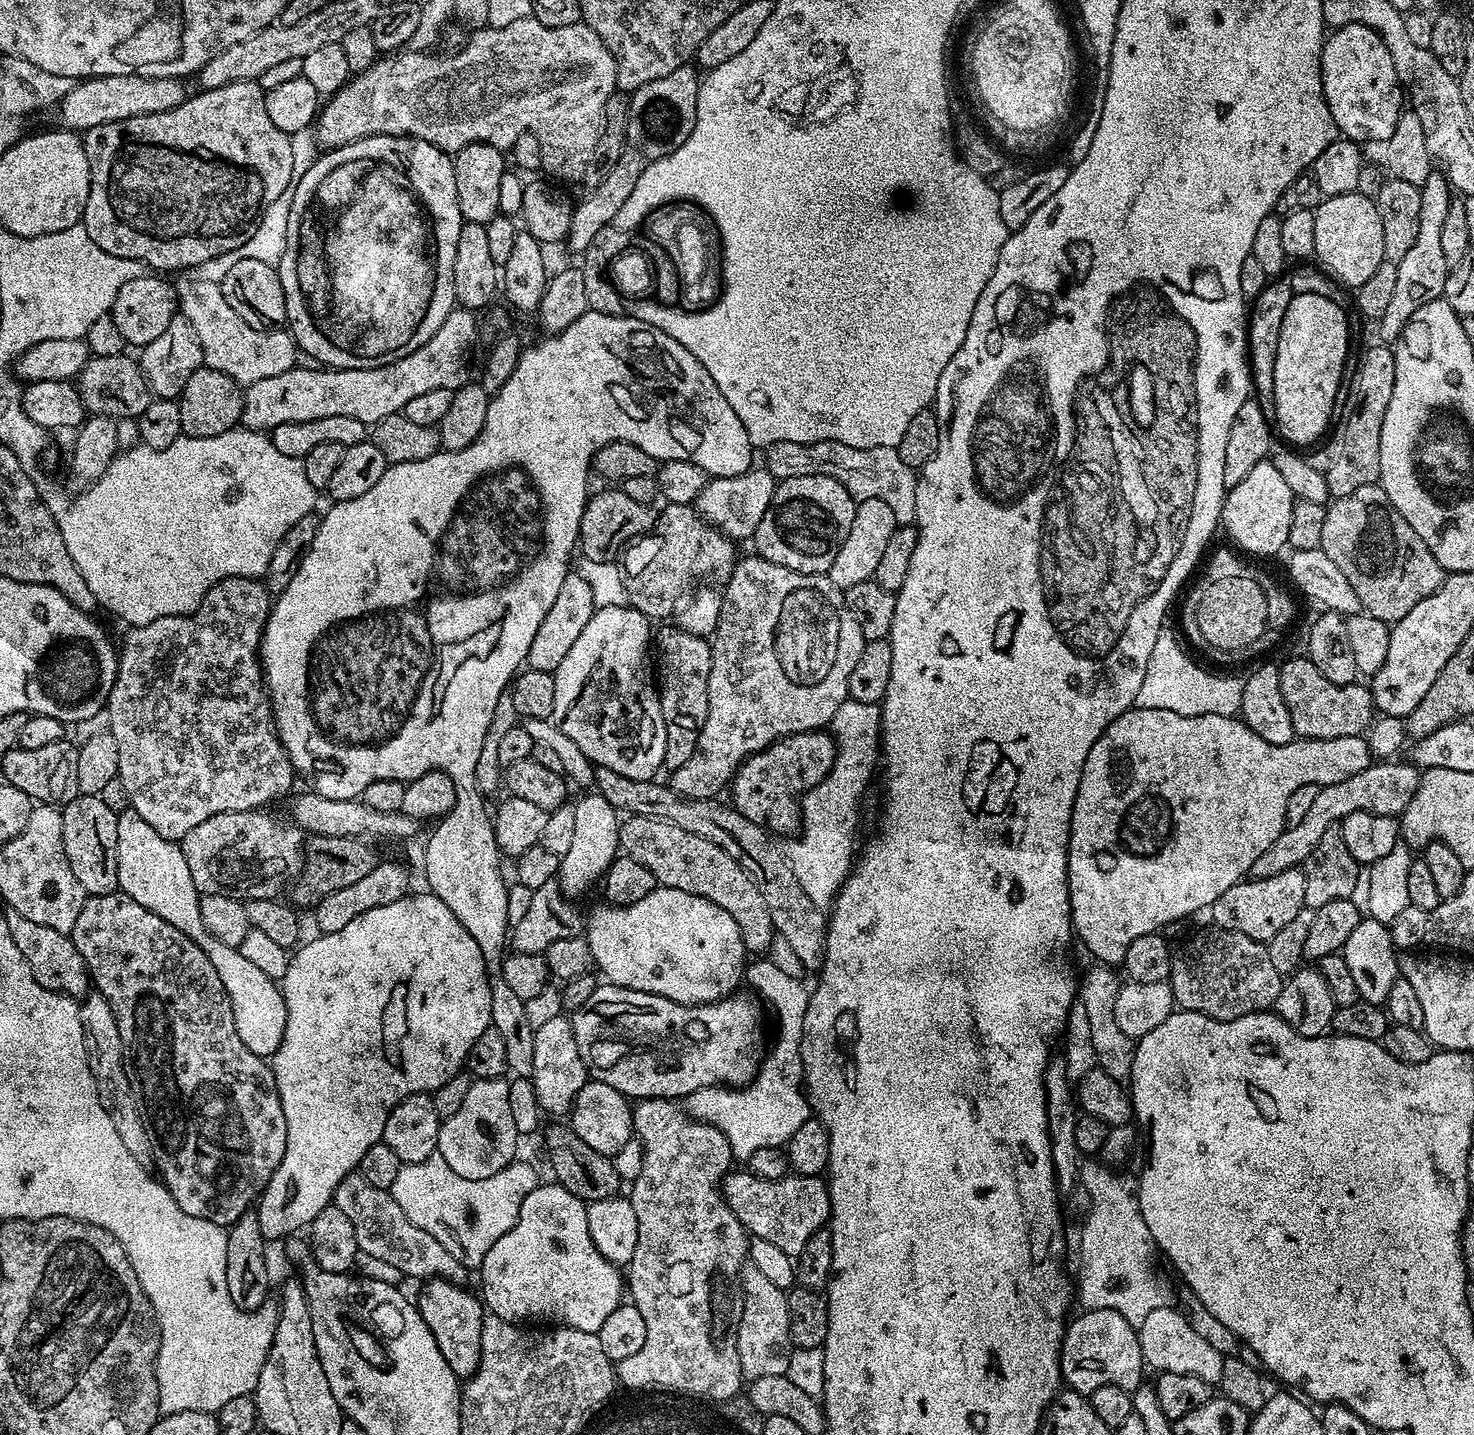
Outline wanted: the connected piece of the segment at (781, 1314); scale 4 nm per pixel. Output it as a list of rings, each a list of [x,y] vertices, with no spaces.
[[[751,1262],[743,1265],[738,1276],[738,1288],[742,1299],[738,1304],[738,1323],[734,1331],[741,1368],[748,1374],[785,1375],[788,1356],[794,1347],[788,1333],[788,1297],[785,1289],[774,1286],[774,1282],[770,1282],[770,1278],[766,1278],[762,1270],[755,1268]]]

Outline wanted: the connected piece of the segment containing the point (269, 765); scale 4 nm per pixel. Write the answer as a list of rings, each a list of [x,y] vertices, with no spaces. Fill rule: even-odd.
[[[231,576],[219,580],[195,612],[127,629],[125,652],[123,648],[119,653],[116,681],[108,695],[107,727],[118,742],[119,778],[129,795],[131,811],[150,822],[162,838],[179,842],[214,814],[260,810],[275,796],[287,797],[293,791],[292,760],[276,730],[266,673],[258,655],[273,603],[259,579]]]

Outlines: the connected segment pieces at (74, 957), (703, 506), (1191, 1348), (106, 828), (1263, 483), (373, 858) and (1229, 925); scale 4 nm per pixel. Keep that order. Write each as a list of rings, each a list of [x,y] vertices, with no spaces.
[[[9,911],[6,919],[10,938],[14,938],[14,946],[22,950],[22,958],[26,958],[26,966],[30,966],[30,974],[46,990],[61,992],[63,996],[83,998],[90,991],[88,967],[84,965],[82,954],[74,946],[71,935],[58,930],[50,930],[50,926],[42,926],[42,922],[30,922],[30,918]]]
[[[760,466],[748,469],[738,476],[713,477],[694,502],[694,507],[709,525],[719,529],[729,539],[751,539],[755,535],[758,522],[769,509],[777,483],[776,478]]]
[[[1172,1306],[1150,1310],[1150,1314],[1146,1314],[1146,1318],[1138,1325],[1138,1335],[1144,1362],[1149,1369],[1156,1368],[1157,1373],[1194,1374],[1194,1378],[1202,1378],[1213,1386],[1219,1385],[1226,1356],[1214,1350],[1214,1347],[1194,1330],[1184,1312],[1175,1312]]]
[[[79,795],[62,808],[62,842],[70,870],[88,896],[110,894],[119,889],[118,815],[99,796]]]
[[[1271,459],[1263,460],[1238,482],[1238,486],[1227,489],[1222,528],[1232,535],[1237,549],[1245,548],[1256,556],[1272,556],[1285,551],[1290,534],[1290,514],[1294,514],[1295,505],[1290,486],[1286,486],[1282,474],[1278,474],[1278,466]]]
[[[313,835],[307,841],[304,853],[304,867],[300,875],[291,885],[291,903],[297,909],[311,909],[326,894],[334,894],[334,890],[342,890],[354,882],[359,882],[378,863],[378,855],[371,848],[369,841],[355,836],[317,836]]]
[[[1300,868],[1282,870],[1282,874],[1274,874],[1274,878],[1245,878],[1230,886],[1230,890],[1218,894],[1210,909],[1211,923],[1222,930],[1246,934],[1246,938],[1266,942],[1274,938],[1282,926],[1294,922],[1294,918],[1305,911],[1305,894],[1306,882]]]

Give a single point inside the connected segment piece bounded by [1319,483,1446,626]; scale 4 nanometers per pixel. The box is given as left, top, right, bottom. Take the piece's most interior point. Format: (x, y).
(1391, 569)

